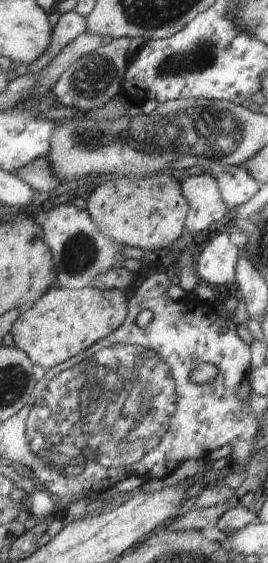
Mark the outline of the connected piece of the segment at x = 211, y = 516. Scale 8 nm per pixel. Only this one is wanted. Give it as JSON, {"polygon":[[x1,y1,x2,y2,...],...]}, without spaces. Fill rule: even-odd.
{"polygon":[[222,503,213,507,196,509,192,508,186,514,171,520,167,530,187,531,188,529,217,528,220,519,228,512,228,505]]}

